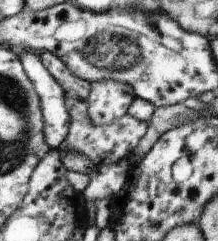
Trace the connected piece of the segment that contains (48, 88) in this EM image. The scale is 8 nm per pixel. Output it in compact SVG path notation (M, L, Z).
M24 50L17 55L23 72L29 79L40 102L45 143L51 150L58 150L65 140L70 118L65 108L64 94L58 82L41 64L39 57Z

